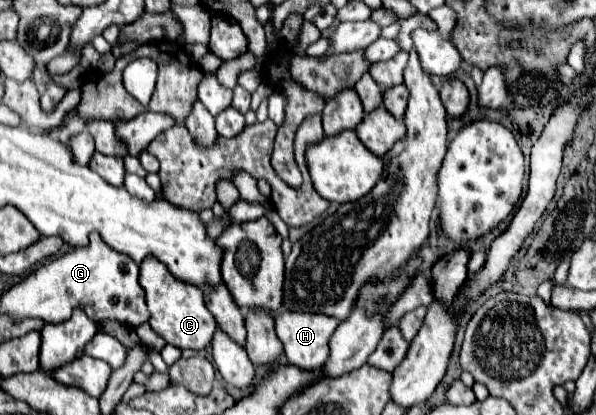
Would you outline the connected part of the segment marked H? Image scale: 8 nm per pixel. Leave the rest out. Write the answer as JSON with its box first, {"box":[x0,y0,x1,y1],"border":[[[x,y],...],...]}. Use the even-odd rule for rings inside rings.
{"box":[276,312,338,370],"border":[[[282,312],[276,316],[276,332],[278,338],[284,344],[284,354],[288,356],[288,362],[302,368],[302,370],[316,370],[326,362],[326,356],[330,354],[330,336],[334,334],[338,326],[336,318],[330,318],[326,314],[306,314],[306,312]]]}

